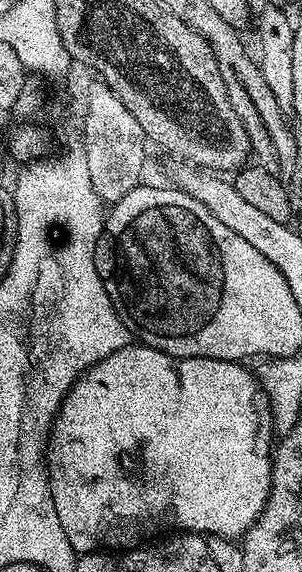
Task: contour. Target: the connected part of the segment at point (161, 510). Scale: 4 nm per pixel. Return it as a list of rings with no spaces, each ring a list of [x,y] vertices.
[[[130,345],[103,357],[103,361],[78,375],[53,419],[47,448],[49,488],[55,501],[55,513],[59,513],[59,525],[63,525],[63,533],[67,533],[67,541],[71,541],[71,549],[78,556],[92,555],[102,549],[132,549],[144,540],[141,539],[144,535],[155,534],[161,523],[165,522],[174,523],[177,526],[174,528],[184,529],[189,533],[204,533],[209,537],[234,541],[240,540],[253,526],[269,500],[273,480],[271,452],[275,447],[275,428],[269,399],[261,390],[256,374],[245,367],[248,366],[244,362],[231,359],[173,359],[154,347]]]

